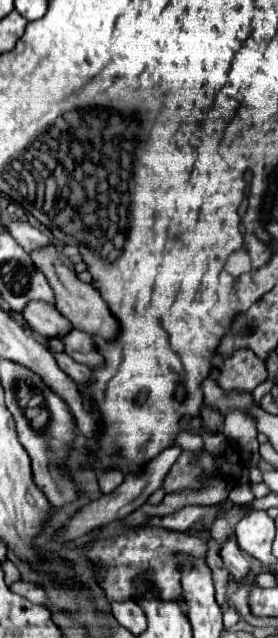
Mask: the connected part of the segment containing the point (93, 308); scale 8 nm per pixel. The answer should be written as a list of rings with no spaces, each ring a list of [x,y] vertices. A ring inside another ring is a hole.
[[[47,244],[43,248],[33,250],[31,258],[33,258],[35,268],[41,270],[45,274],[47,282],[51,284],[51,288],[55,292],[55,306],[57,306],[57,310],[73,324],[73,328],[81,328],[81,330],[89,332],[91,336],[93,334],[99,334],[99,336],[105,336],[105,338],[115,338],[117,336],[119,324],[111,316],[111,312],[109,312],[105,300],[101,298],[101,294],[91,284],[85,284],[85,282],[77,280],[75,272],[59,258],[55,244]]]

